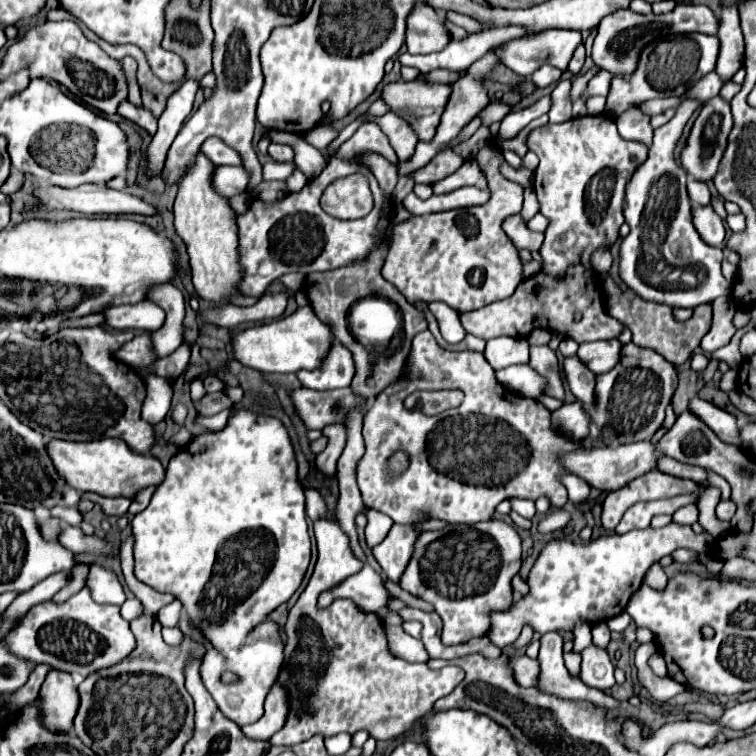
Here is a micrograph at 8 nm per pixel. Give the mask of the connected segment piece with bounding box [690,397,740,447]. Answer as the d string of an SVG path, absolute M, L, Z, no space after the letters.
M692 399L690 401L690 411L696 413L724 443L732 443L740 447L740 429L736 425L736 417L730 415L728 411L702 401L702 399Z

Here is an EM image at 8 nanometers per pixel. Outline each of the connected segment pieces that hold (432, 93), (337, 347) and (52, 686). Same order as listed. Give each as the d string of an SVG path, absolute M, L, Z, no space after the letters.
M396 81L396 83L388 83L384 85L380 99L388 105L388 111L396 113L398 117L402 117L416 133L418 141L432 141L432 135L436 133L438 121L440 121L440 113L444 111L444 105L450 97L450 87L448 85L428 85L424 81Z
M338 341L332 343L332 349L328 349L328 357L324 359L324 365L314 371L300 371L296 373L298 381L316 391L328 391L328 389L340 389L348 387L354 377L354 361L352 353L340 345Z
M50 671L38 695L38 721L52 733L70 733L80 705L78 689L64 671Z

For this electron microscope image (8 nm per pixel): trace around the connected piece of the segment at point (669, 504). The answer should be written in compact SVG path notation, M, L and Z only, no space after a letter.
M678 495L678 497L672 497L672 499L660 499L660 501L646 501L646 503L636 503L632 505L622 521L618 523L616 527L616 533L628 533L632 529L646 529L650 527L650 521L654 515L672 515L674 511L678 511L680 507L684 505L690 505L690 503L696 503L696 497L698 495Z

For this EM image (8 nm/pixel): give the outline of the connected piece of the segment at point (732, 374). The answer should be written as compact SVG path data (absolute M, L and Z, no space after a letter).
M730 369L728 373L723 374L720 381L720 389L729 392L738 386L738 370Z

